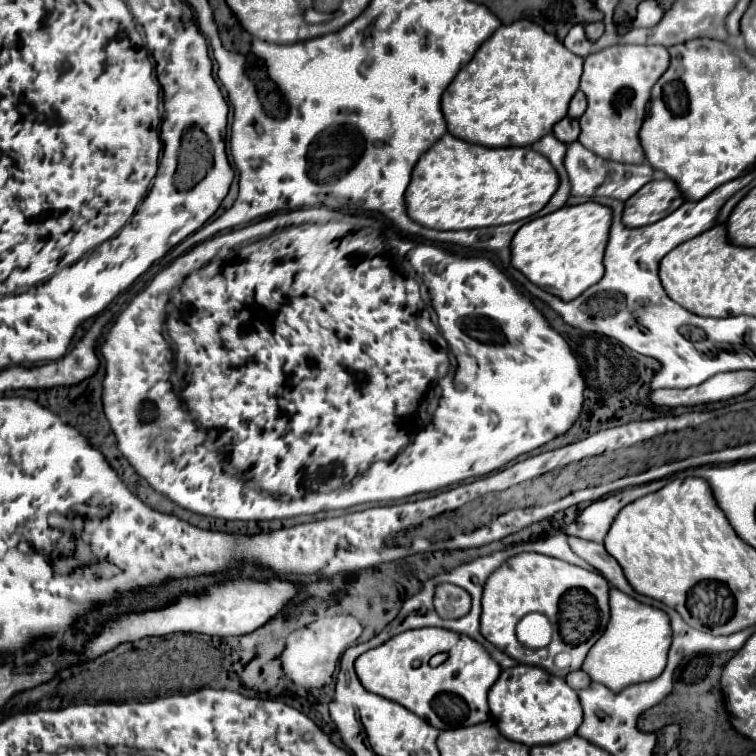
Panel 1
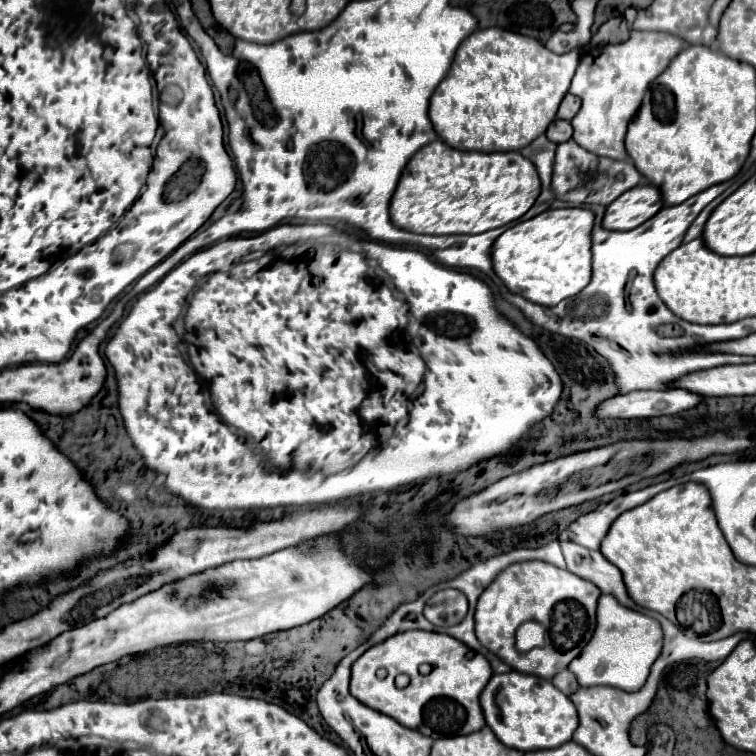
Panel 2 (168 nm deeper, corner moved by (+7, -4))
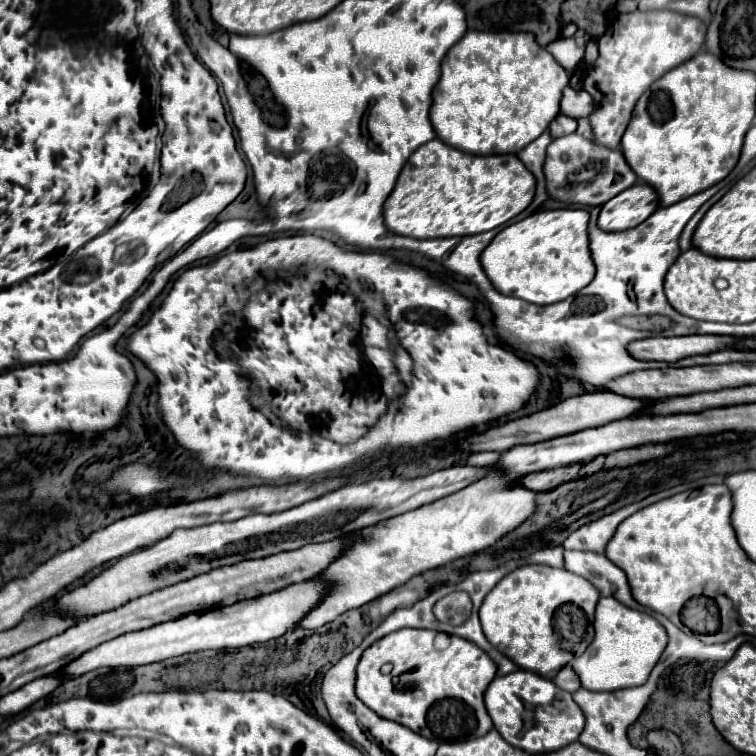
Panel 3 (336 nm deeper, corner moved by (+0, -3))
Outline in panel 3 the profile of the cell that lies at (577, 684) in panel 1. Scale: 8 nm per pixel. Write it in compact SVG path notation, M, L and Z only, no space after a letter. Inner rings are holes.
M571 667L561 669L561 671L557 673L557 677L555 677L555 683L557 683L559 689L565 689L565 691L569 691L569 693L575 693L575 691L581 687L579 677L577 677L577 673L575 673Z

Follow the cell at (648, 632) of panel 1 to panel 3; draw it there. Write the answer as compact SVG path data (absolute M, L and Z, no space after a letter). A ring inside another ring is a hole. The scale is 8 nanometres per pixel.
M601 597L595 609L593 627L595 637L591 645L573 661L581 685L589 691L617 691L643 685L667 645L667 633L661 623L647 613L633 611L619 601L613 601L613 597Z

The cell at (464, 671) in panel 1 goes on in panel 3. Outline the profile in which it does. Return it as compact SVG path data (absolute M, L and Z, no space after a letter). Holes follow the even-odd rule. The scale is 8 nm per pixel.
M401 629L375 641L363 651L361 661L357 665L355 693L379 717L401 723L419 735L429 733L431 741L469 741L493 729L491 717L483 705L483 693L493 681L495 673L497 667L493 659L467 639L427 629ZM409 681L417 683L415 691L403 689L403 685Z

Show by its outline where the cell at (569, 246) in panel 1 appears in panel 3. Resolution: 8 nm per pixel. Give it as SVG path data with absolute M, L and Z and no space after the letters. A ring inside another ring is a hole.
M583 209L537 211L501 229L481 253L481 265L503 295L513 295L535 305L551 305L587 287L595 277L587 237L589 213Z

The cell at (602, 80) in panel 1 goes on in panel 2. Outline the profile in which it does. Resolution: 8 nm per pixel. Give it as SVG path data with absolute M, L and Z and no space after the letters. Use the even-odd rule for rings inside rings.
M632 32L628 42L588 50L580 60L580 66L570 86L570 94L582 100L580 112L572 118L574 142L596 156L628 160L628 152L624 148L628 122L638 112L646 88L656 80L656 76L660 76L668 68L670 60L682 48L684 42L668 34Z

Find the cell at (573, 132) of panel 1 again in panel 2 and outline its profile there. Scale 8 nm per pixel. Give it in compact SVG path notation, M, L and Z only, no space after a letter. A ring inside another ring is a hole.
M554 120L546 130L546 138L550 138L554 144L568 142L572 138L572 124L568 120Z

